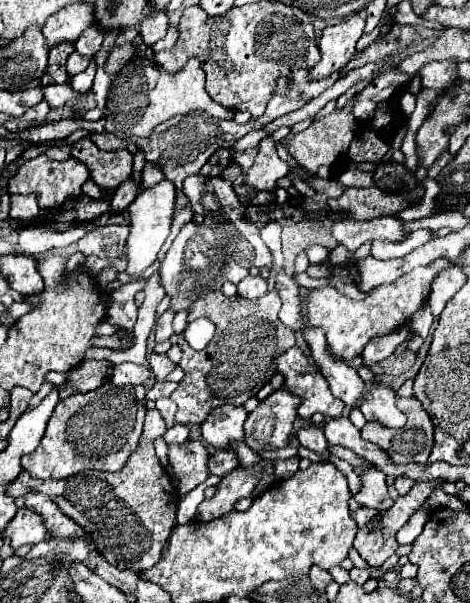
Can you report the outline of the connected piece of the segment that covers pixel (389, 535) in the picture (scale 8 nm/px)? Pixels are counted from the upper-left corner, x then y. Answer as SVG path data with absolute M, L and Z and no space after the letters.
M417 482L417 484L409 490L409 494L397 498L395 504L393 504L389 510L371 510L371 508L363 508L363 506L361 506L359 510L355 510L355 512L353 512L353 518L355 518L357 526L359 526L359 530L357 530L353 548L361 554L361 558L367 560L371 566L379 568L389 556L393 556L395 550L397 550L397 546L399 546L397 540L395 540L397 530L411 518L411 514L413 514L415 510L421 508L421 504L427 500L427 496L431 494L431 490L433 490L435 486L441 486L441 484L443 484L443 482Z

